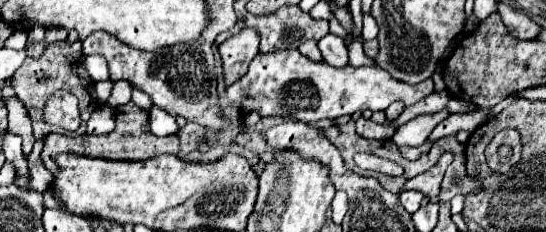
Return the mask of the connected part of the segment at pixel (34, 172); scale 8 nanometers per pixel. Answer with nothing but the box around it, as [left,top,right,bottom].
[29,139,53,193]

